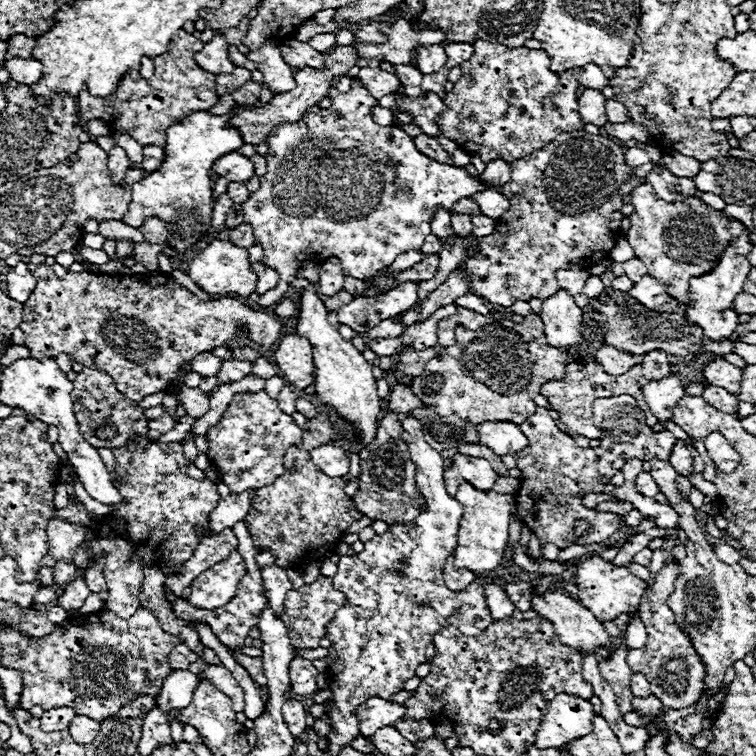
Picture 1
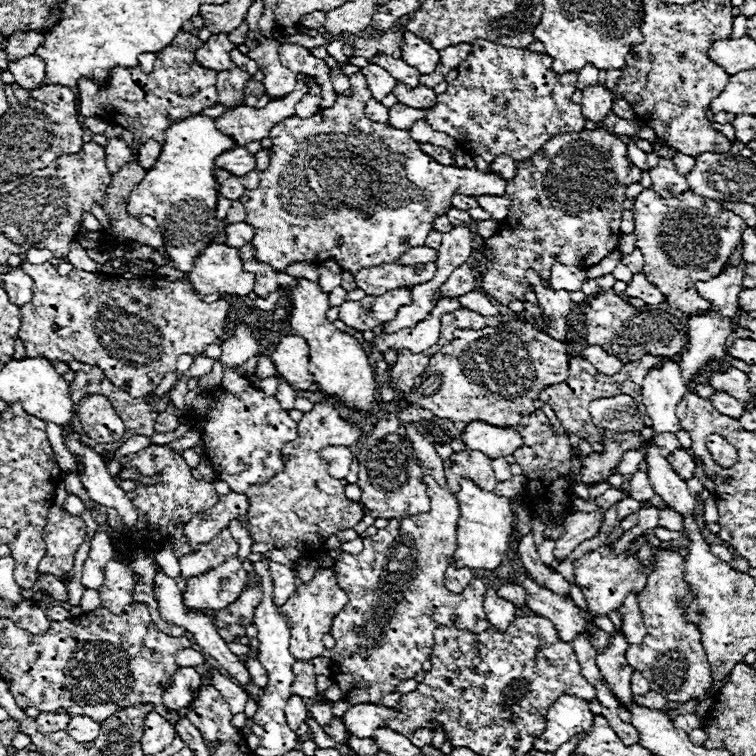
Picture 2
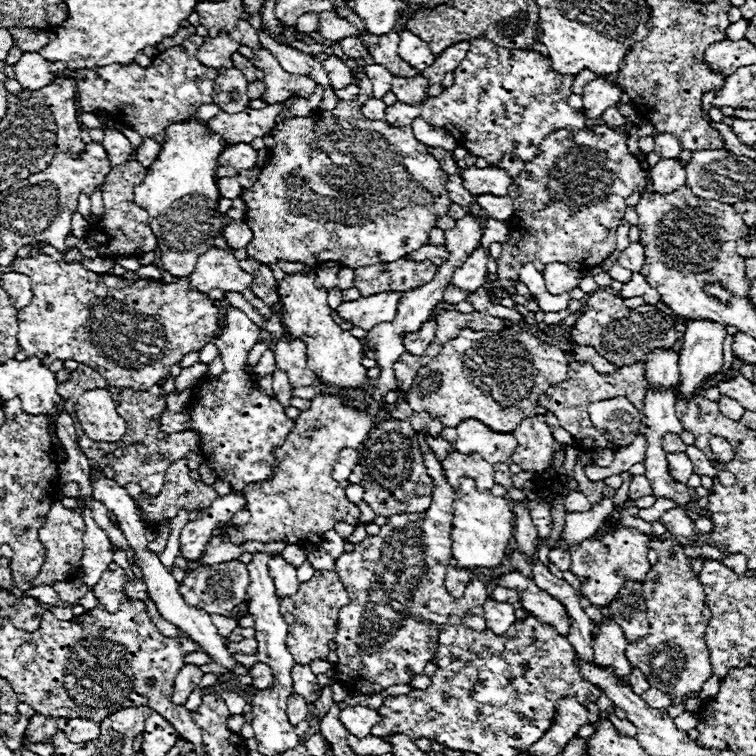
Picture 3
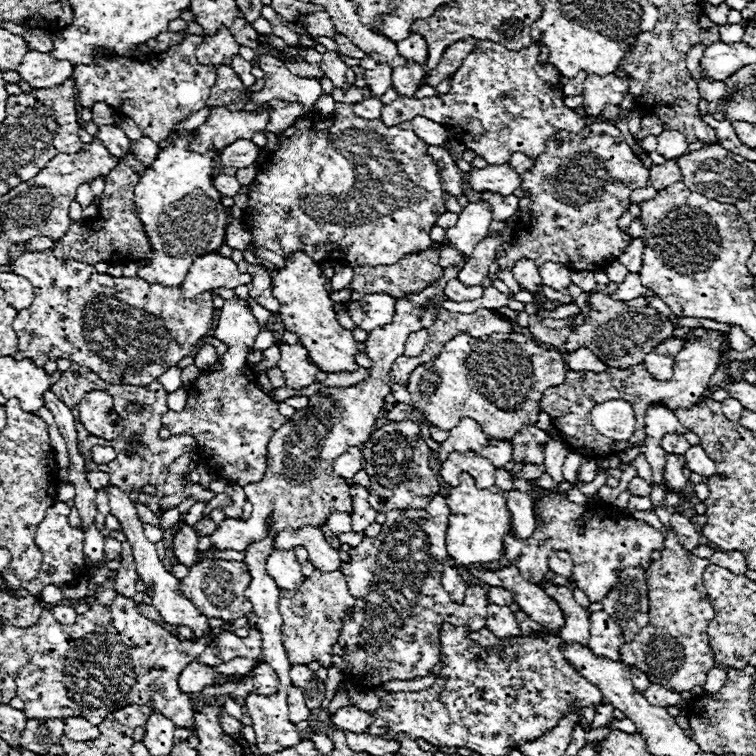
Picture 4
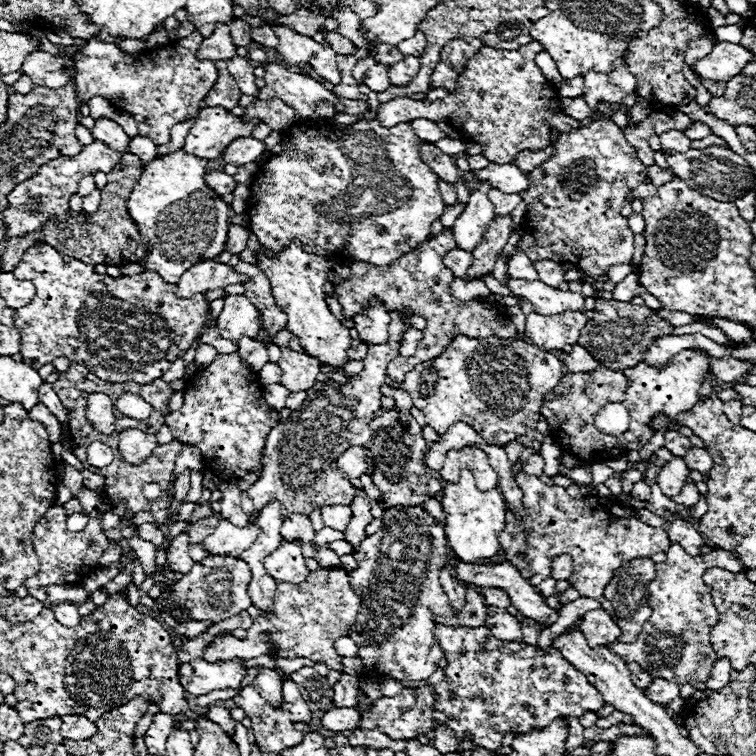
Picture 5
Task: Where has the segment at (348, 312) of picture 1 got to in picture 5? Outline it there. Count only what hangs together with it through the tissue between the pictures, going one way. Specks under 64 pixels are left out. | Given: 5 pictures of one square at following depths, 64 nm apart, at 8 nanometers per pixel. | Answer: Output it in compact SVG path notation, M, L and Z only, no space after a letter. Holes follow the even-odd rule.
M372 302L372 308L364 310L362 314L354 316L358 338L370 346L370 344L384 344L388 340L388 324L390 314L380 306L380 302Z

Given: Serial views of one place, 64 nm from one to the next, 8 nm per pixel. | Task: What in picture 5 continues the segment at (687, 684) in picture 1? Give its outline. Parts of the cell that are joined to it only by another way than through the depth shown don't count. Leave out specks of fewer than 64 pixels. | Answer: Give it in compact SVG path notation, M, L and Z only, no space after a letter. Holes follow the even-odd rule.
M672 544L672 548L666 552L668 554L668 560L666 562L662 562L662 564L656 564L656 580L650 584L650 606L652 606L652 616L646 620L646 626L644 626L644 630L642 630L642 634L638 636L638 640L636 640L636 646L634 648L612 648L612 644L610 644L610 650L612 652L616 652L626 664L630 664L630 662L638 662L652 678L658 678L658 676L664 676L666 680L676 680L676 684L704 684L708 678L710 678L710 672L712 672L712 666L714 666L714 662L718 660L718 656L716 656L716 652L710 648L710 630L712 630L712 626L716 626L718 624L718 620L720 620L720 614L718 614L718 610L716 610L716 606L714 606L714 602L712 602L712 594L710 594L710 588L704 584L704 572L708 570L708 568L716 568L716 566L722 566L724 564L724 570L730 570L730 572L744 572L746 568L740 564L740 560L732 554L732 552L726 552L726 550L712 550L712 552L708 552L706 556L688 556L686 552L684 552L684 548L680 548L680 544Z

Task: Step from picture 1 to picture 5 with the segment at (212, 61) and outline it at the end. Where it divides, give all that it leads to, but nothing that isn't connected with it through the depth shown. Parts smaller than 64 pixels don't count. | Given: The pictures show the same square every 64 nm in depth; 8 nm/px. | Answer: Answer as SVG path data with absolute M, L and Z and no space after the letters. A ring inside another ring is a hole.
M216 24L212 36L204 38L198 52L196 52L196 58L198 60L228 60L228 56L236 56L236 46L232 44L232 38L230 38L230 28L228 24Z

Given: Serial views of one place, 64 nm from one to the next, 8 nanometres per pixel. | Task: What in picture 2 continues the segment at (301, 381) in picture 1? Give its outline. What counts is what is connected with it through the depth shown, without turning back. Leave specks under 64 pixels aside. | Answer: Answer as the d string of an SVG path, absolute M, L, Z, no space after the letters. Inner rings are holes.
M284 336L276 350L272 352L272 362L278 368L278 374L298 390L308 390L314 384L314 376L308 372L308 344L300 336Z

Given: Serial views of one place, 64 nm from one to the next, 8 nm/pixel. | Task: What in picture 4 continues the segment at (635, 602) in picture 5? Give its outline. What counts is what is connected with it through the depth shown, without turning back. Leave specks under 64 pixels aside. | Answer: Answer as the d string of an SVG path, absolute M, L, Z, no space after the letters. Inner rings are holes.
M640 566L622 570L618 582L602 600L604 612L620 624L626 642L632 642L634 636L648 624L648 580L644 570L646 568Z

